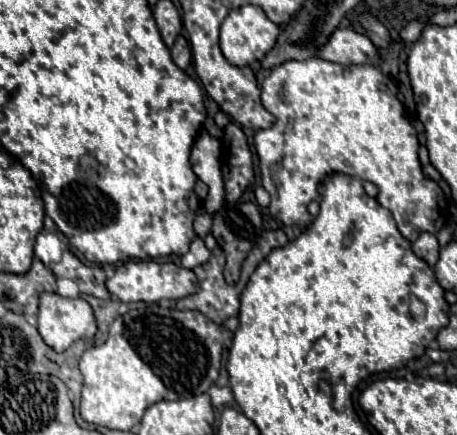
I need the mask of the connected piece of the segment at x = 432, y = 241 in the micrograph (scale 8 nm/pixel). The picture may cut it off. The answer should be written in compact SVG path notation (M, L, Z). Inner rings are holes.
M424 232L424 234L412 244L412 248L414 248L414 252L416 252L422 260L426 260L430 266L434 266L434 264L438 262L440 246L438 246L438 240L436 240L434 234Z

